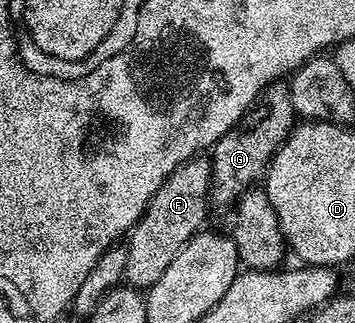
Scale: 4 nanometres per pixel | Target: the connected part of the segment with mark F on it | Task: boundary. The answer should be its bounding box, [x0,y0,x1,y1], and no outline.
[124,154,214,290]

